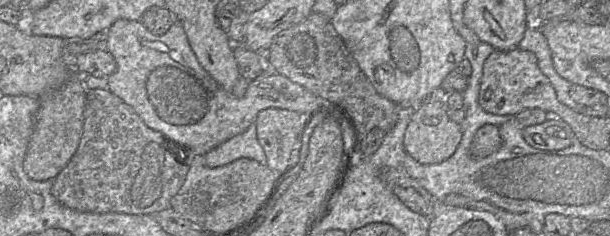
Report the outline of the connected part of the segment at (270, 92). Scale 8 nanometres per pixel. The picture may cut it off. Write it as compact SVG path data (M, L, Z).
M118 19L109 28L107 51L115 58L117 68L107 77L108 89L130 105L144 123L161 132L168 140L191 149L198 155L205 155L224 141L243 133L256 122L258 113L269 107L293 110L312 114L318 110L323 99L292 81L288 77L274 71L252 80L242 98L227 92L200 64L192 50L182 24L175 20L164 35L150 32L141 20Z

